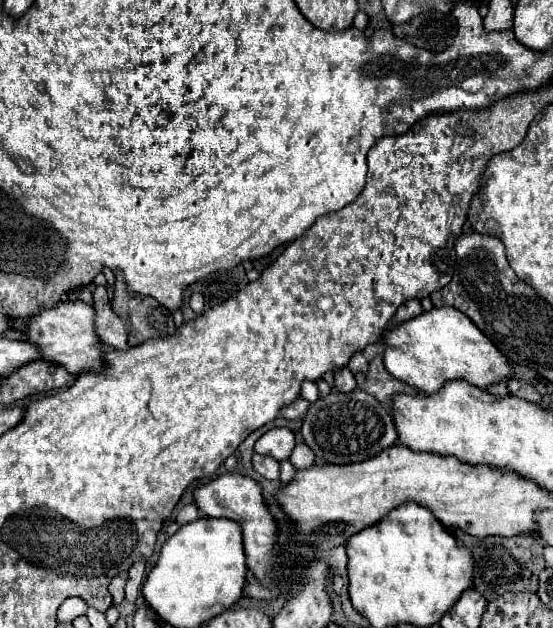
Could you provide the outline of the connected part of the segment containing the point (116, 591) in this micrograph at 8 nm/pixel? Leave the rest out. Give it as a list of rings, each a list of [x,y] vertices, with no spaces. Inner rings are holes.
[[[121,571],[119,575],[115,575],[113,579],[111,579],[111,583],[109,583],[109,593],[111,593],[111,597],[113,597],[113,603],[115,605],[119,605],[121,601],[123,601],[123,589],[125,589],[125,581],[127,581],[127,571]]]

